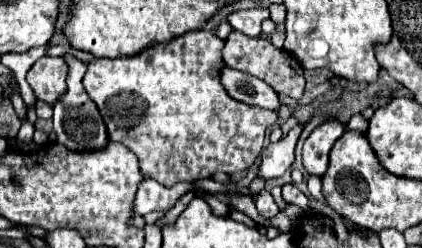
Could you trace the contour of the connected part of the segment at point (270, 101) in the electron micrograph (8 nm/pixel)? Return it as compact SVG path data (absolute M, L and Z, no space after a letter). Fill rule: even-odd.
M222 66L220 82L224 84L228 96L232 96L234 100L242 100L244 104L252 104L252 106L260 106L268 110L278 110L280 106L278 94L266 82L250 76L248 72Z

